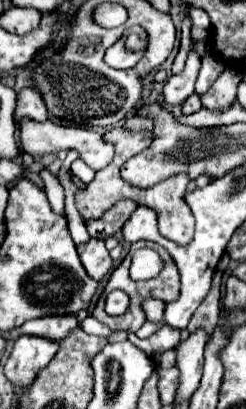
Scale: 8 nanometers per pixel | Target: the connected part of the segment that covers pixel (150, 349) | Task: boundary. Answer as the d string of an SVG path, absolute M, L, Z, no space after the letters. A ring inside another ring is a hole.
M167 324L163 328L159 328L153 336L145 338L145 340L139 340L135 333L128 331L128 340L133 342L137 348L141 348L147 356L151 358L157 358L159 354L163 354L165 350L171 350L171 348L177 348L179 344L179 332L177 328L169 328Z

